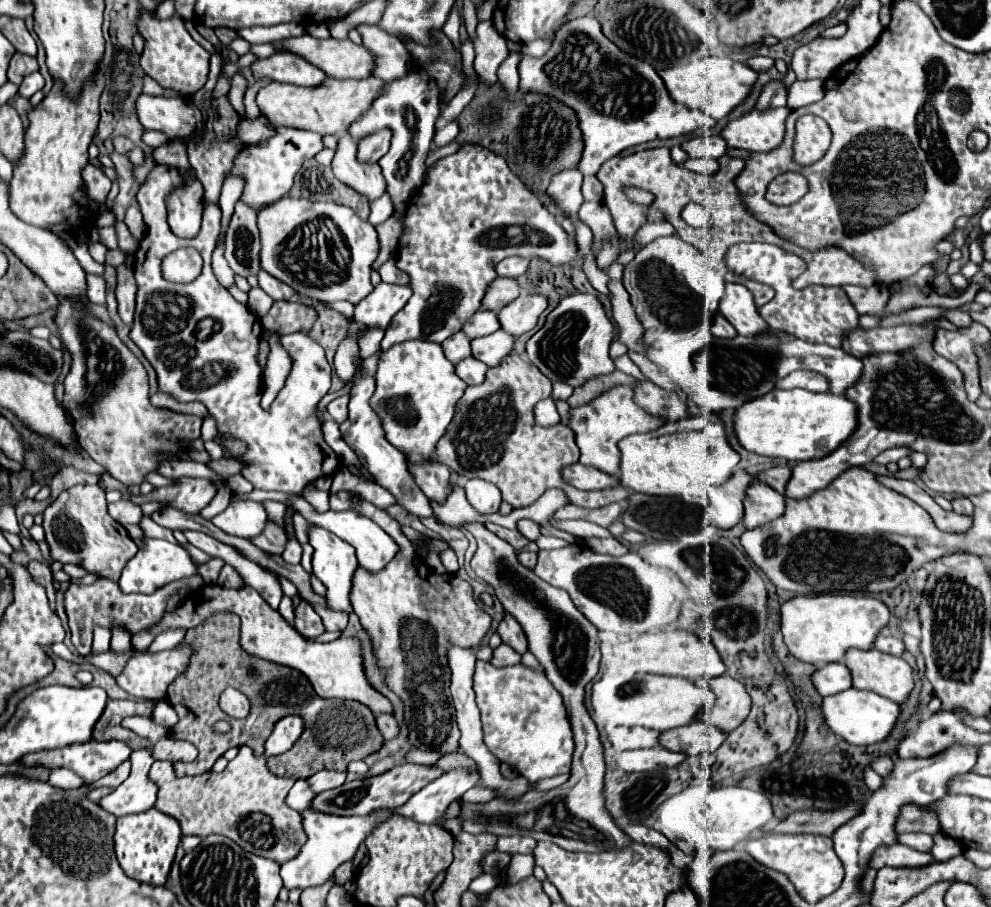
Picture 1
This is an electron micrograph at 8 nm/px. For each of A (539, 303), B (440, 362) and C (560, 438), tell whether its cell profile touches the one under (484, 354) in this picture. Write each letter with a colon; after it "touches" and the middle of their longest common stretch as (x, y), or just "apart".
A: touches (508, 333)
B: apart
C: touches (500, 360)

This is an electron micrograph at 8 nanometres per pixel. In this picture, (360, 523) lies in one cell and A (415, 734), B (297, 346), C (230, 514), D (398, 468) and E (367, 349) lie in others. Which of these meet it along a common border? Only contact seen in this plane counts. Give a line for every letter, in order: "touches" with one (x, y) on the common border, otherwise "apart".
A: touches (379, 527)
B: touches (277, 490)
C: touches (247, 499)
D: apart
E: apart

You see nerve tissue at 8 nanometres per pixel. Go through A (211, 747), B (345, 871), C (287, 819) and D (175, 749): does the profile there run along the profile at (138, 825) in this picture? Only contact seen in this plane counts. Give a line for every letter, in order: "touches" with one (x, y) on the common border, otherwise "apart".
A: apart
B: apart
C: touches (172, 817)
D: apart

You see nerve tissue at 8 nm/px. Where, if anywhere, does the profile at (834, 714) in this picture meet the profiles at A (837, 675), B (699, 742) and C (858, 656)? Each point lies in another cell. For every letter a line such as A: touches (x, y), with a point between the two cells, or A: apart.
A: touches (836, 693)
B: apart
C: touches (877, 693)

